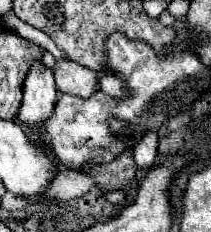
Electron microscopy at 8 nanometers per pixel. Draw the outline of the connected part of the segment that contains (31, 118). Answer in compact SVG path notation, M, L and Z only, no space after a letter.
M34 60L26 74L22 92L24 92L24 100L18 118L32 128L40 128L42 122L52 114L58 98L52 70L44 66L40 60Z

